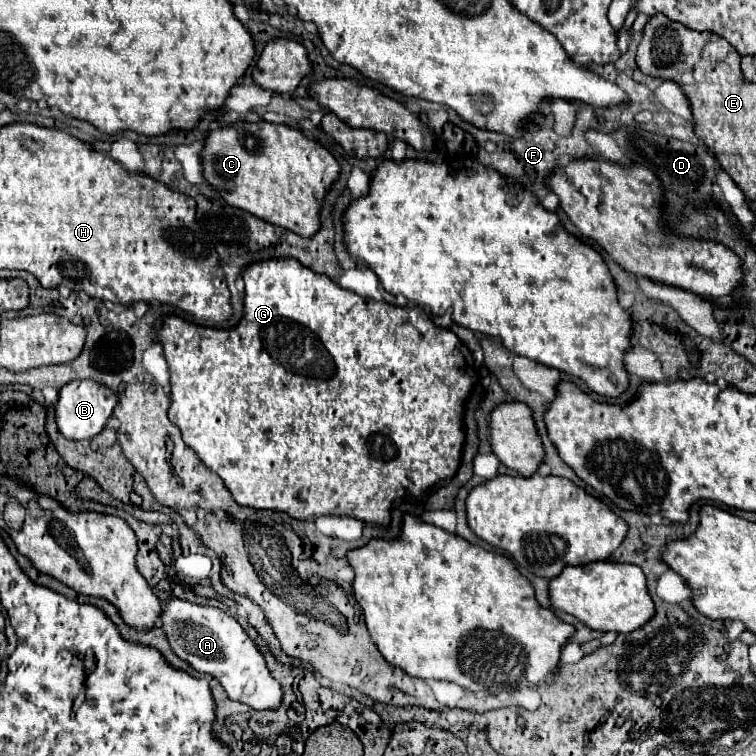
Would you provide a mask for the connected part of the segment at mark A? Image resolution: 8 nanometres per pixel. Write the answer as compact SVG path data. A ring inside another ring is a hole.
M169 597L161 611L161 629L177 657L185 659L199 673L213 675L227 691L229 699L247 703L251 709L275 709L281 703L281 687L271 677L257 645L243 627L219 607L197 605Z

